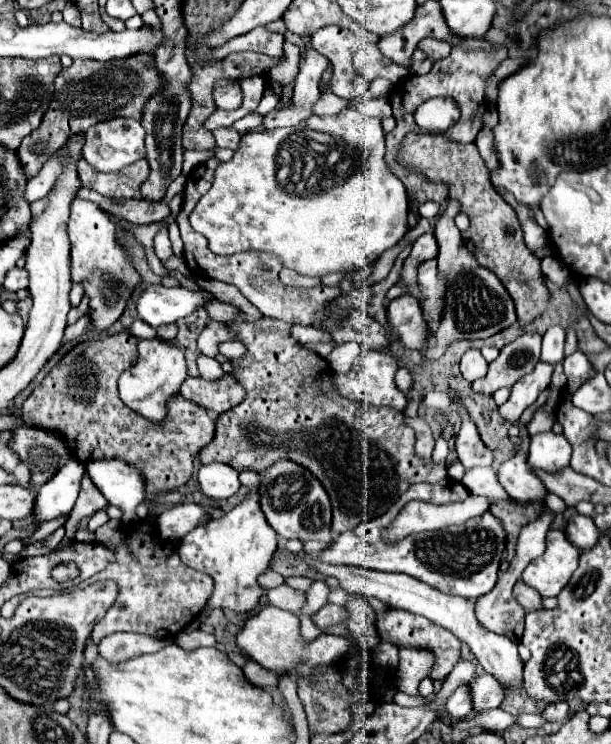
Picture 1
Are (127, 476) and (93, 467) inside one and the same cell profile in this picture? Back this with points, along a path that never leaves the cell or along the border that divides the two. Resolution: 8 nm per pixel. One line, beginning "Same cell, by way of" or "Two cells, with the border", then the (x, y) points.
Same cell, by way of (110, 477)

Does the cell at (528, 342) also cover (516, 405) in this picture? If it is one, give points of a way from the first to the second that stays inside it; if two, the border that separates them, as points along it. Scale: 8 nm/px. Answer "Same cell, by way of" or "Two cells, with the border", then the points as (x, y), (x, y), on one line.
Two cells, with the border (510, 390), (521, 377), (531, 373), (540, 360)

